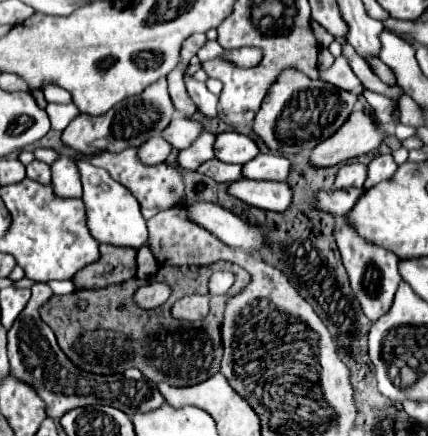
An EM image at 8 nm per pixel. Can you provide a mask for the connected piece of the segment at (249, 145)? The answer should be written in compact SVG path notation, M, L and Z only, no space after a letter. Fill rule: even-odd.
M218 133L214 141L214 155L224 163L242 165L258 155L256 143L240 133Z

